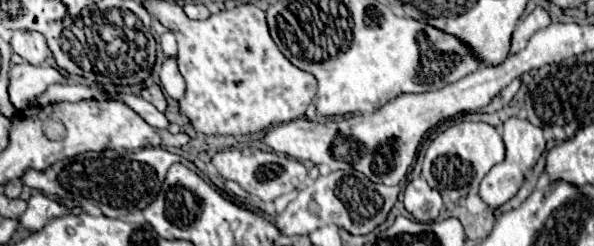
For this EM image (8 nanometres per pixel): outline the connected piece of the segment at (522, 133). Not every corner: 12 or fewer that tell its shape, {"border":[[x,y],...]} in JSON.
{"border":[[510,117],[506,159],[480,183],[494,209],[516,195],[524,173],[546,149],[540,127]]}

